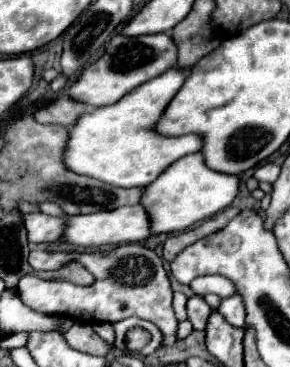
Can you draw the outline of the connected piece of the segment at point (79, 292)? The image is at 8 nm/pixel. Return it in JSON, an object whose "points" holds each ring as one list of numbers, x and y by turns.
{"points":[[120,244,110,250,96,250,96,252,42,252,32,250,28,262,32,270,58,270,64,264,78,260,86,266,88,272,96,278,92,286,78,286,65,281,48,281,34,278,34,274,26,274,18,282,18,294,26,306,36,312,48,316,72,316,78,322,102,320,102,322,118,322,126,316,138,316,144,320,154,322,162,334,162,346,172,346,176,342,176,328,178,320,172,310,172,288,168,274,162,266,162,258,142,246,142,244]]}

